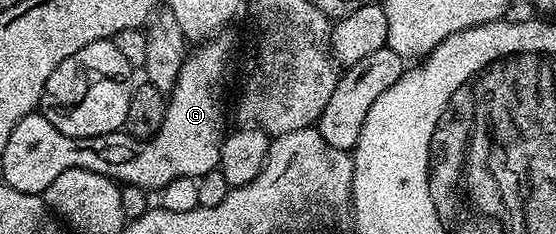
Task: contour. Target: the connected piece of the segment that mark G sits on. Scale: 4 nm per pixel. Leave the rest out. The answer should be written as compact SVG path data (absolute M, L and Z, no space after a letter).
M215 36L195 45L187 53L180 76L168 95L164 120L151 138L133 138L129 132L66 138L64 132L60 132L60 128L52 125L40 112L24 116L20 130L26 133L26 146L30 149L29 193L45 195L48 184L52 184L60 172L72 168L96 172L119 184L138 186L147 192L161 191L163 186L177 178L200 179L217 170L227 129L222 81L230 62L230 42L222 37Z

